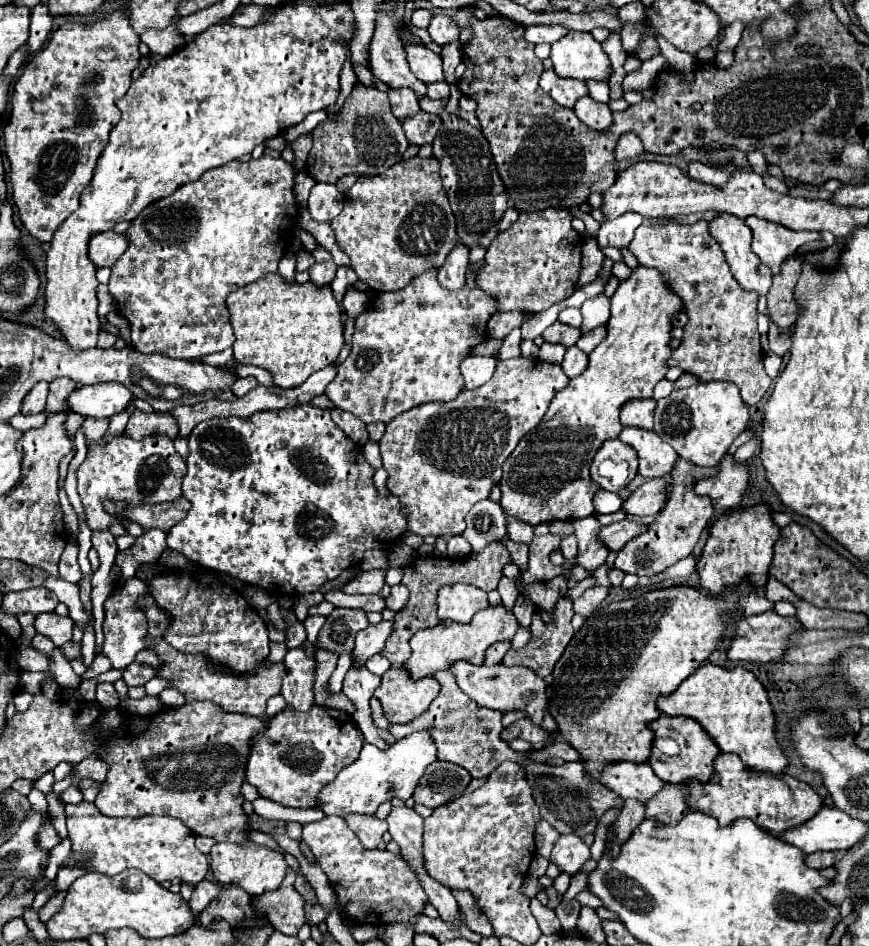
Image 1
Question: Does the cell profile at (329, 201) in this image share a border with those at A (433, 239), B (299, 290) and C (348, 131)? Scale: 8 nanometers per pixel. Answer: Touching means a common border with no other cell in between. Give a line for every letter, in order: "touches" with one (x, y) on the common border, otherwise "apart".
A: touches (341, 209)
B: apart
C: touches (326, 182)

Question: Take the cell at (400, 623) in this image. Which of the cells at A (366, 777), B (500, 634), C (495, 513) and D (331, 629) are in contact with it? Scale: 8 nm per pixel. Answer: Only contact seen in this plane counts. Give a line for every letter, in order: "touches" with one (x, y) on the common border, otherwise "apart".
A: apart
B: touches (411, 638)
C: touches (486, 545)
D: apart

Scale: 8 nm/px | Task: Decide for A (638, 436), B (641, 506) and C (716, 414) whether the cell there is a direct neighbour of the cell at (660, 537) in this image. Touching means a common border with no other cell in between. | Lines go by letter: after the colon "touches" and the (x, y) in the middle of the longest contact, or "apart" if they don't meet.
A: touches (670, 469)
B: touches (664, 495)
C: touches (687, 459)

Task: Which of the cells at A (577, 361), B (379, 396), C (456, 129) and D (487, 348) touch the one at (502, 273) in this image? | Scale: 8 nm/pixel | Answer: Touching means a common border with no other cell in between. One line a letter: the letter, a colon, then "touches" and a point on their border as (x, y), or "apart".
A: apart
B: touches (489, 295)
C: touches (493, 240)
D: apart

